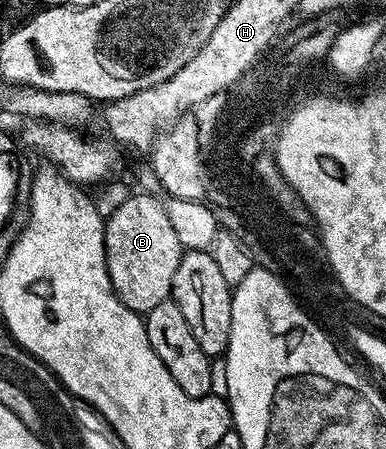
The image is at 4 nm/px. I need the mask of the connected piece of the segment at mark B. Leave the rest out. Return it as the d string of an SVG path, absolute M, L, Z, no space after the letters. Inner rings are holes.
M136 194L129 195L126 202L122 202L122 206L118 206L118 210L114 210L114 214L110 214L104 221L104 245L106 246L106 266L110 274L110 282L114 286L116 296L126 305L130 310L146 314L150 310L154 310L154 306L158 306L158 302L169 299L172 295L172 283L174 282L174 274L180 265L180 258L182 255L182 247L178 240L178 236L174 232L173 226L170 224L170 218L167 217L167 210L165 208L165 201L155 200L152 196L136 196Z

